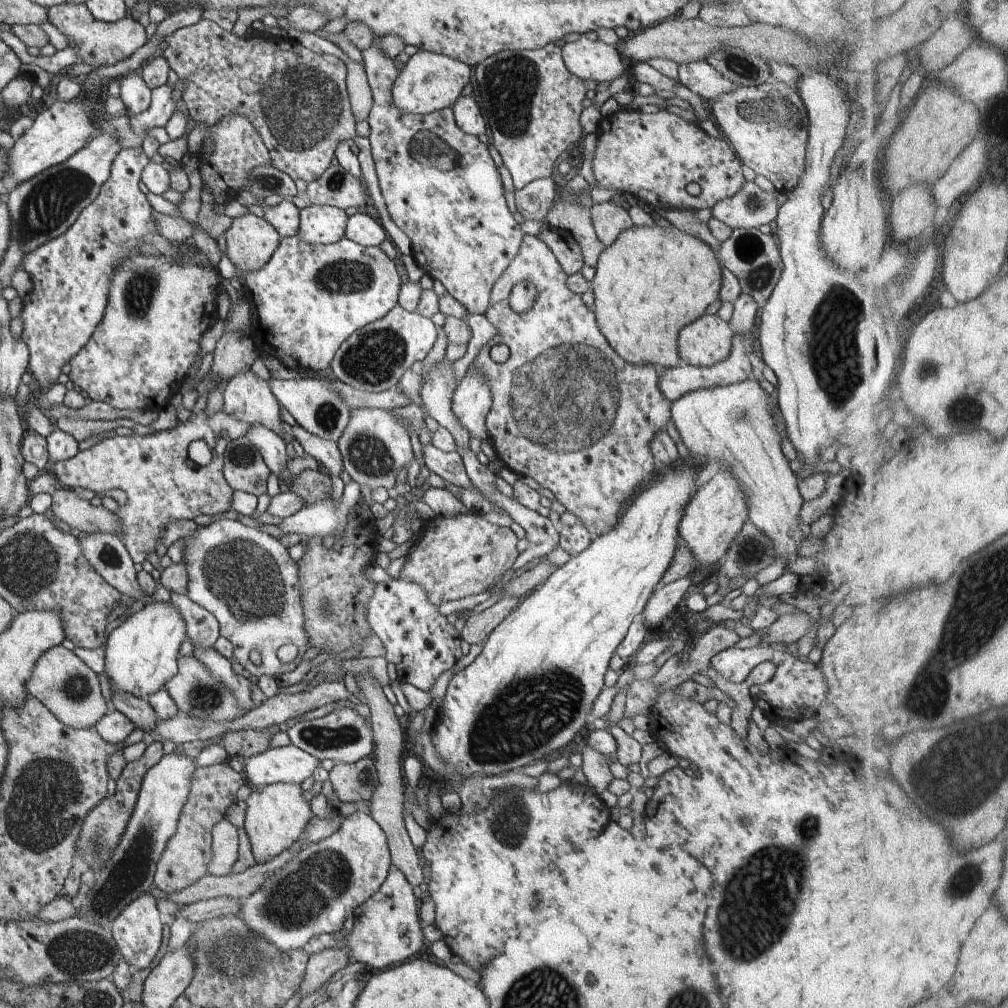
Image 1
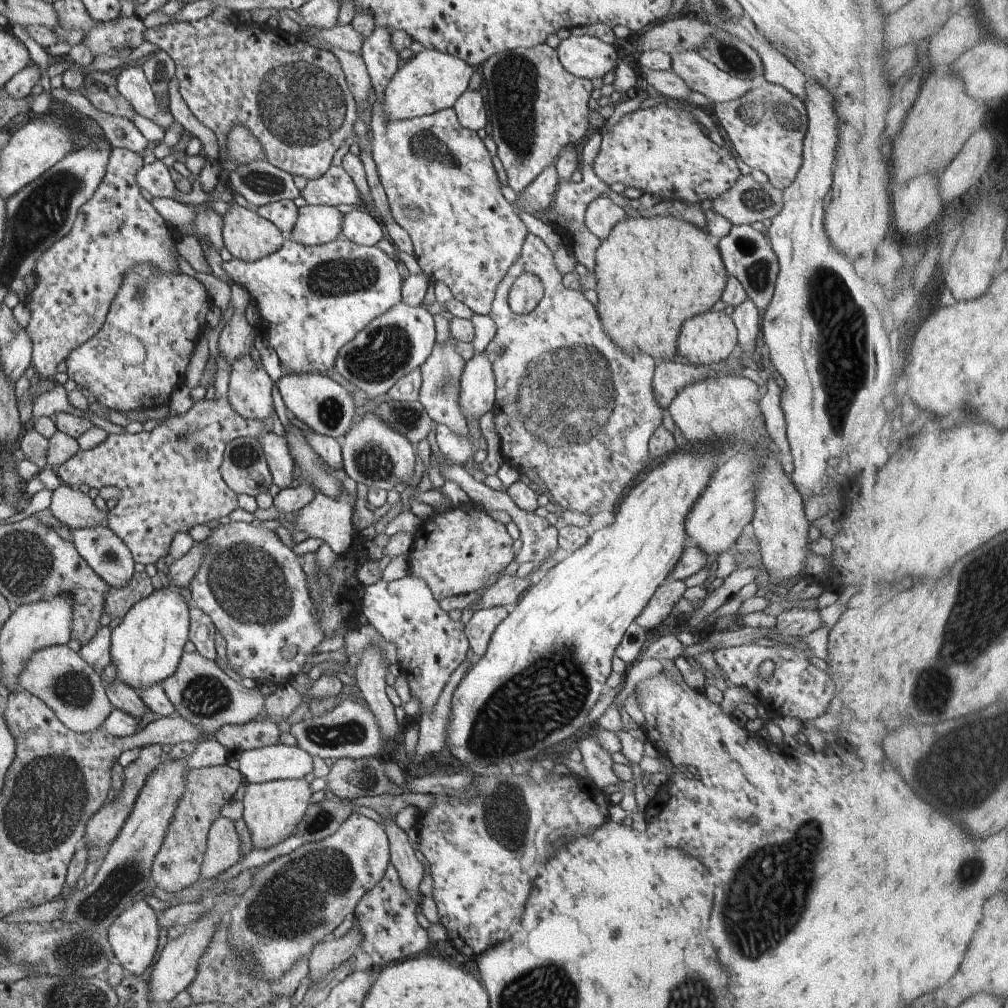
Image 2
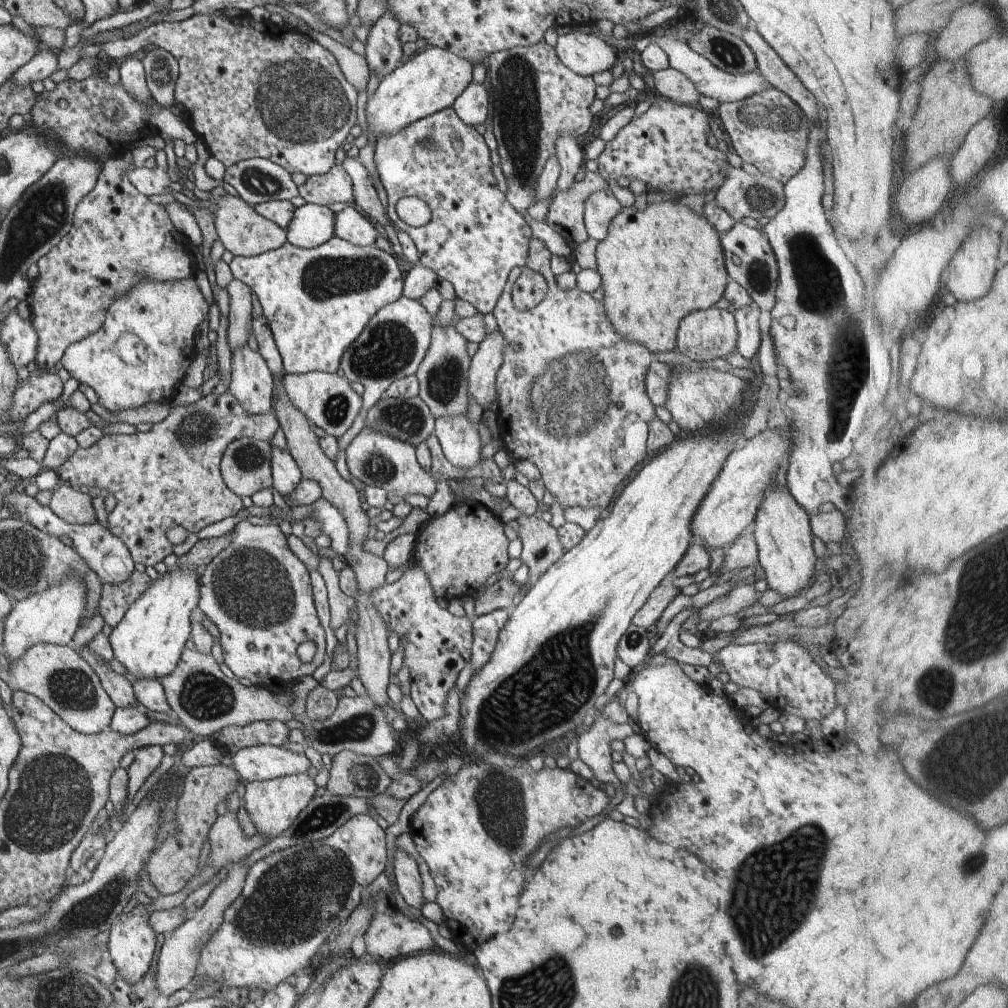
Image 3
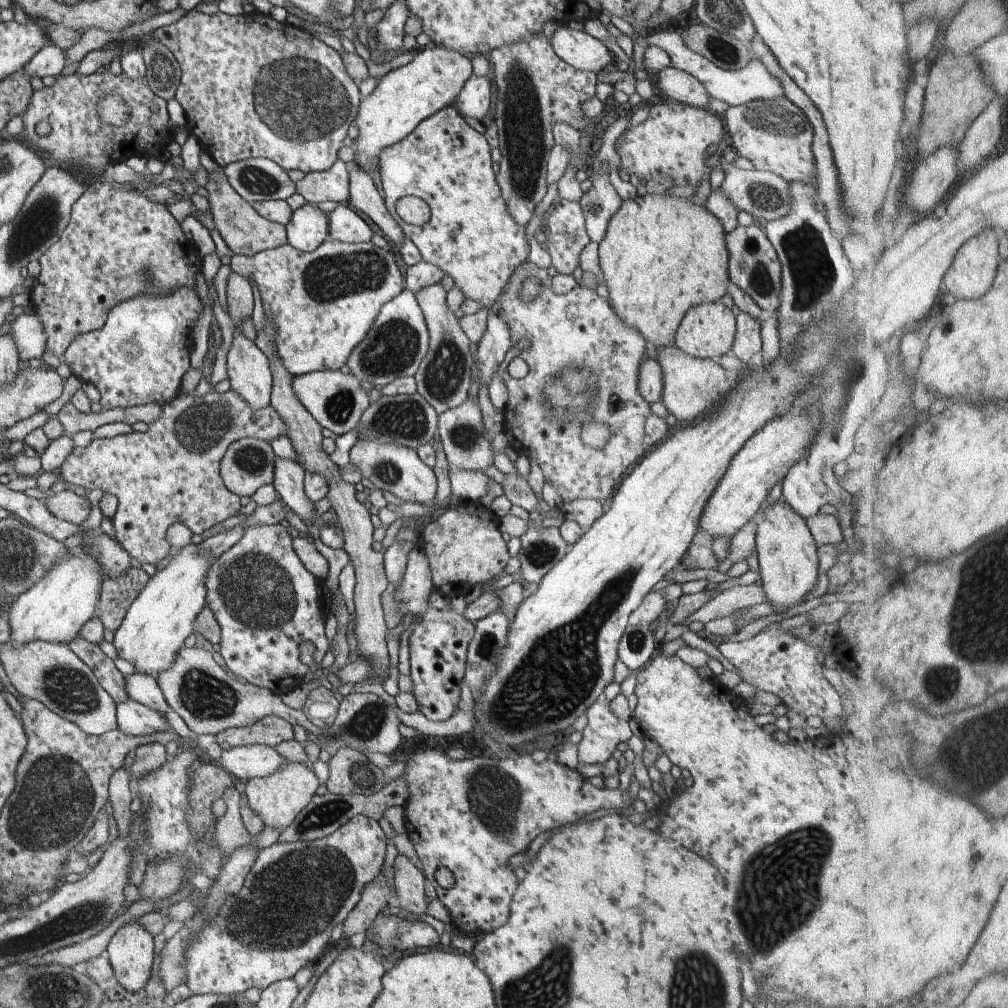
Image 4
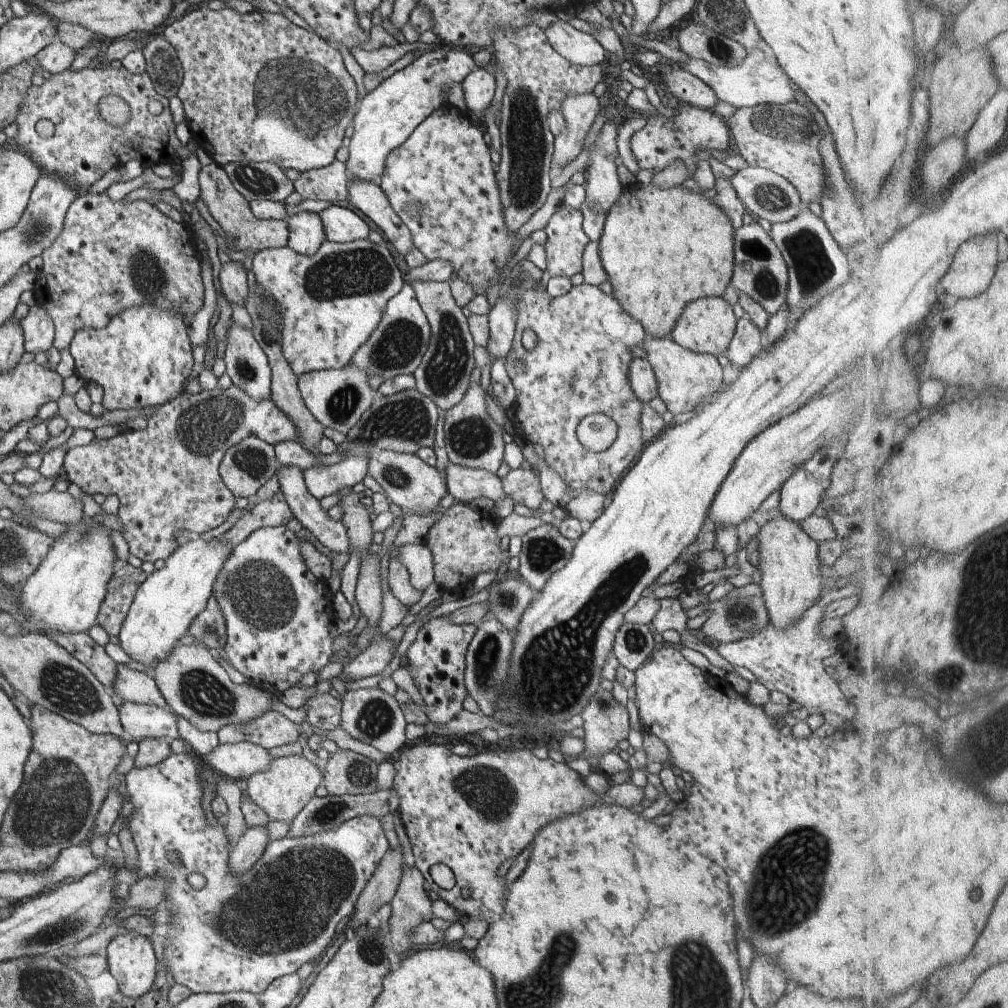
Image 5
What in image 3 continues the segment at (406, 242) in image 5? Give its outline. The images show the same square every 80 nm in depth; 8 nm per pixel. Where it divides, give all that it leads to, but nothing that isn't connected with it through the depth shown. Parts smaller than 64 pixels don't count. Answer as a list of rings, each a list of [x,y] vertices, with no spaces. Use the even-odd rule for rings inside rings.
[[[344,157],[344,170],[350,176],[353,185],[354,207],[362,210],[366,216],[376,220],[383,228],[390,222],[388,214],[378,197],[373,180],[368,176],[366,168],[358,158]]]

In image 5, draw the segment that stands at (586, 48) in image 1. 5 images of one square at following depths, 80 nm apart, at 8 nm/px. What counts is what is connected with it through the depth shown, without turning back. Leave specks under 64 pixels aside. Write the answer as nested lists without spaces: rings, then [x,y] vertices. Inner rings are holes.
[[[559,20],[545,30],[551,47],[572,64],[589,67],[604,62],[604,48],[587,32],[574,28],[566,20]]]

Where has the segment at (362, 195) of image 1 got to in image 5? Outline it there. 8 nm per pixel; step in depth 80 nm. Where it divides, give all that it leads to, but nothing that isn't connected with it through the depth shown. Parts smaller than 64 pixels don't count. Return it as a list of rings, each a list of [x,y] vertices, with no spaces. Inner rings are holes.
[[[335,160],[324,168],[304,171],[293,187],[303,199],[342,202],[349,198],[349,183],[347,166]]]

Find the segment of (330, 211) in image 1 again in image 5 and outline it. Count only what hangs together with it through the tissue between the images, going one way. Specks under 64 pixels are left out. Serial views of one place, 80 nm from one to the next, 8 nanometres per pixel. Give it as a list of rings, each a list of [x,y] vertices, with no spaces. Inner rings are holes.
[[[302,211],[286,221],[289,228],[288,245],[300,254],[314,254],[326,240],[319,214]]]

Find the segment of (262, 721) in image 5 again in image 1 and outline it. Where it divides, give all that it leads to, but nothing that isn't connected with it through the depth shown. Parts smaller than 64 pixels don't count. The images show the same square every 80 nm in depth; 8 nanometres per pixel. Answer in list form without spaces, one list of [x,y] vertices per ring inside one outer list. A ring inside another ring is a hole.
[[[268,728],[263,730],[232,730],[222,736],[222,745],[231,758],[244,761],[248,756],[261,754],[270,748],[272,735]]]

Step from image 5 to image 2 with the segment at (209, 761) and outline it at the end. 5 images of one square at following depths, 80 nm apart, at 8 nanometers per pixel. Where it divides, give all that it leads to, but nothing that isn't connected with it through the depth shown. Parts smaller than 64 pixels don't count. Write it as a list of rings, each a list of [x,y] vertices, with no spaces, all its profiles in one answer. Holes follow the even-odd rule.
[[[271,745],[242,752],[239,772],[246,783],[305,778],[313,772],[313,759],[298,746]]]

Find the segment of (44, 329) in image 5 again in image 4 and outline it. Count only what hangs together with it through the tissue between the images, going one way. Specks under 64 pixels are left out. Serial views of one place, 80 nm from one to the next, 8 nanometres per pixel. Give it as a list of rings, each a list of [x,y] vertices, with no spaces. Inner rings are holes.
[[[36,312],[11,317],[10,336],[16,342],[20,361],[41,359],[46,352],[46,332]]]

